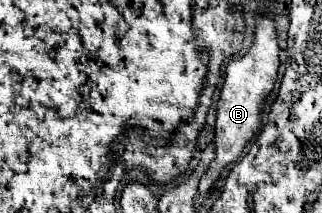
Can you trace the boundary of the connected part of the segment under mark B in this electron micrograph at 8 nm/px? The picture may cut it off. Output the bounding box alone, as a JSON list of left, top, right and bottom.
[199,18,279,196]

